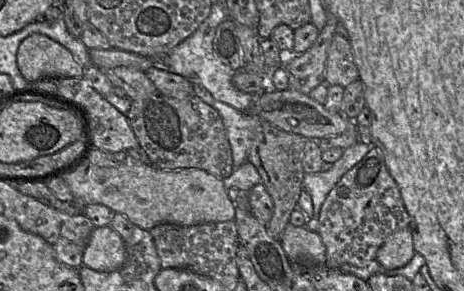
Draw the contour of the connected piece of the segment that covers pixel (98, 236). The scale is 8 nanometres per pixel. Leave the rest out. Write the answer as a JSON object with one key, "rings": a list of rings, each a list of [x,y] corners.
{"rings":[[[110,226],[94,228],[85,247],[82,265],[99,272],[118,270],[126,261],[125,241]]]}

